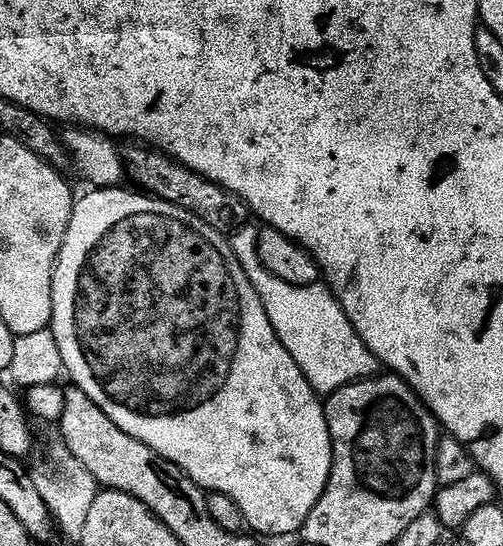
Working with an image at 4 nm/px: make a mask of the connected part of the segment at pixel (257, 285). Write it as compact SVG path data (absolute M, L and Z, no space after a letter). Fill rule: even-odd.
M247 223L229 234L230 246L256 295L260 295L260 303L264 303L264 311L268 311L268 319L280 343L284 343L288 355L296 359L296 367L304 371L304 379L308 379L315 393L329 395L352 381L367 381L369 377L379 376L377 359L372 351L368 351L364 339L360 339L329 288L322 283L292 287L292 283L284 283L284 279L276 279L276 275L269 273L260 263L258 229L252 226Z

